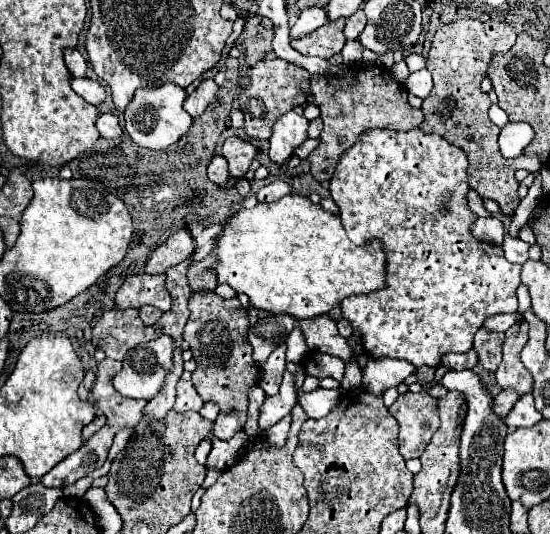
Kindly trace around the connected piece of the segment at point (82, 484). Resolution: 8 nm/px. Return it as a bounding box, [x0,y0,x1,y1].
[63,461,111,499]

